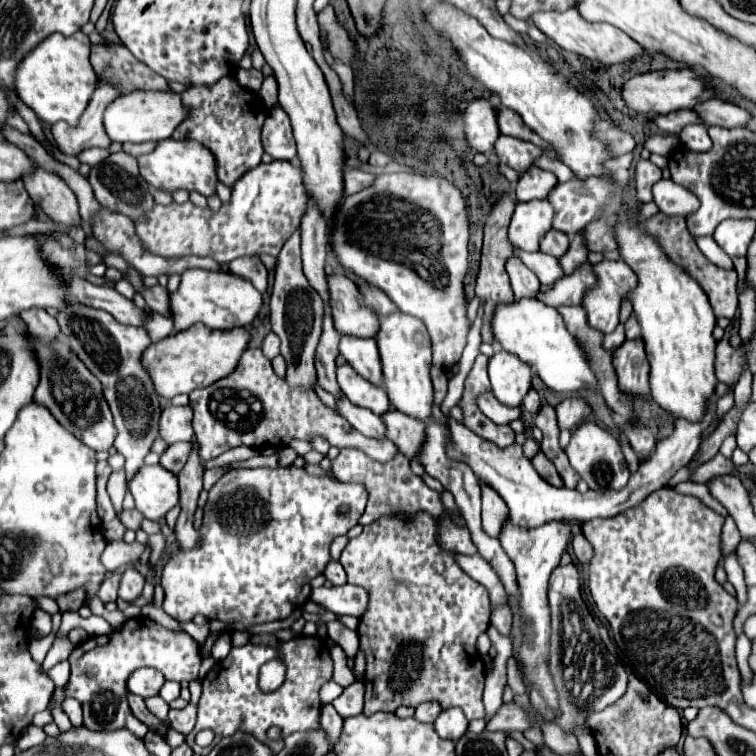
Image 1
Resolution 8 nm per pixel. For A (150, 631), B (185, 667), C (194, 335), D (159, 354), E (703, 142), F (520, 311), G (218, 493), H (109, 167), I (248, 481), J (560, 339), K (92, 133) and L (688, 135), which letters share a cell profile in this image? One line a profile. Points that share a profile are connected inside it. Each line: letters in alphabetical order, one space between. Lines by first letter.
A B
C D
E L
F J
G I
H
K

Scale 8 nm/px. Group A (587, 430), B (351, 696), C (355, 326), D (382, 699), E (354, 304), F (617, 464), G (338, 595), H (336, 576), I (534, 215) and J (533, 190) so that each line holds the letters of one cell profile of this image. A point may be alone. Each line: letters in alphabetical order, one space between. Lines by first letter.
A F
B
C E
D
G
H
I
J

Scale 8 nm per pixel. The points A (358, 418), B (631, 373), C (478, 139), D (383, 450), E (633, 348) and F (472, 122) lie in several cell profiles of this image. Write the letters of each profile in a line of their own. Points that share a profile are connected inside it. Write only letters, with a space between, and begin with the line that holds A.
A
B E
C F
D

